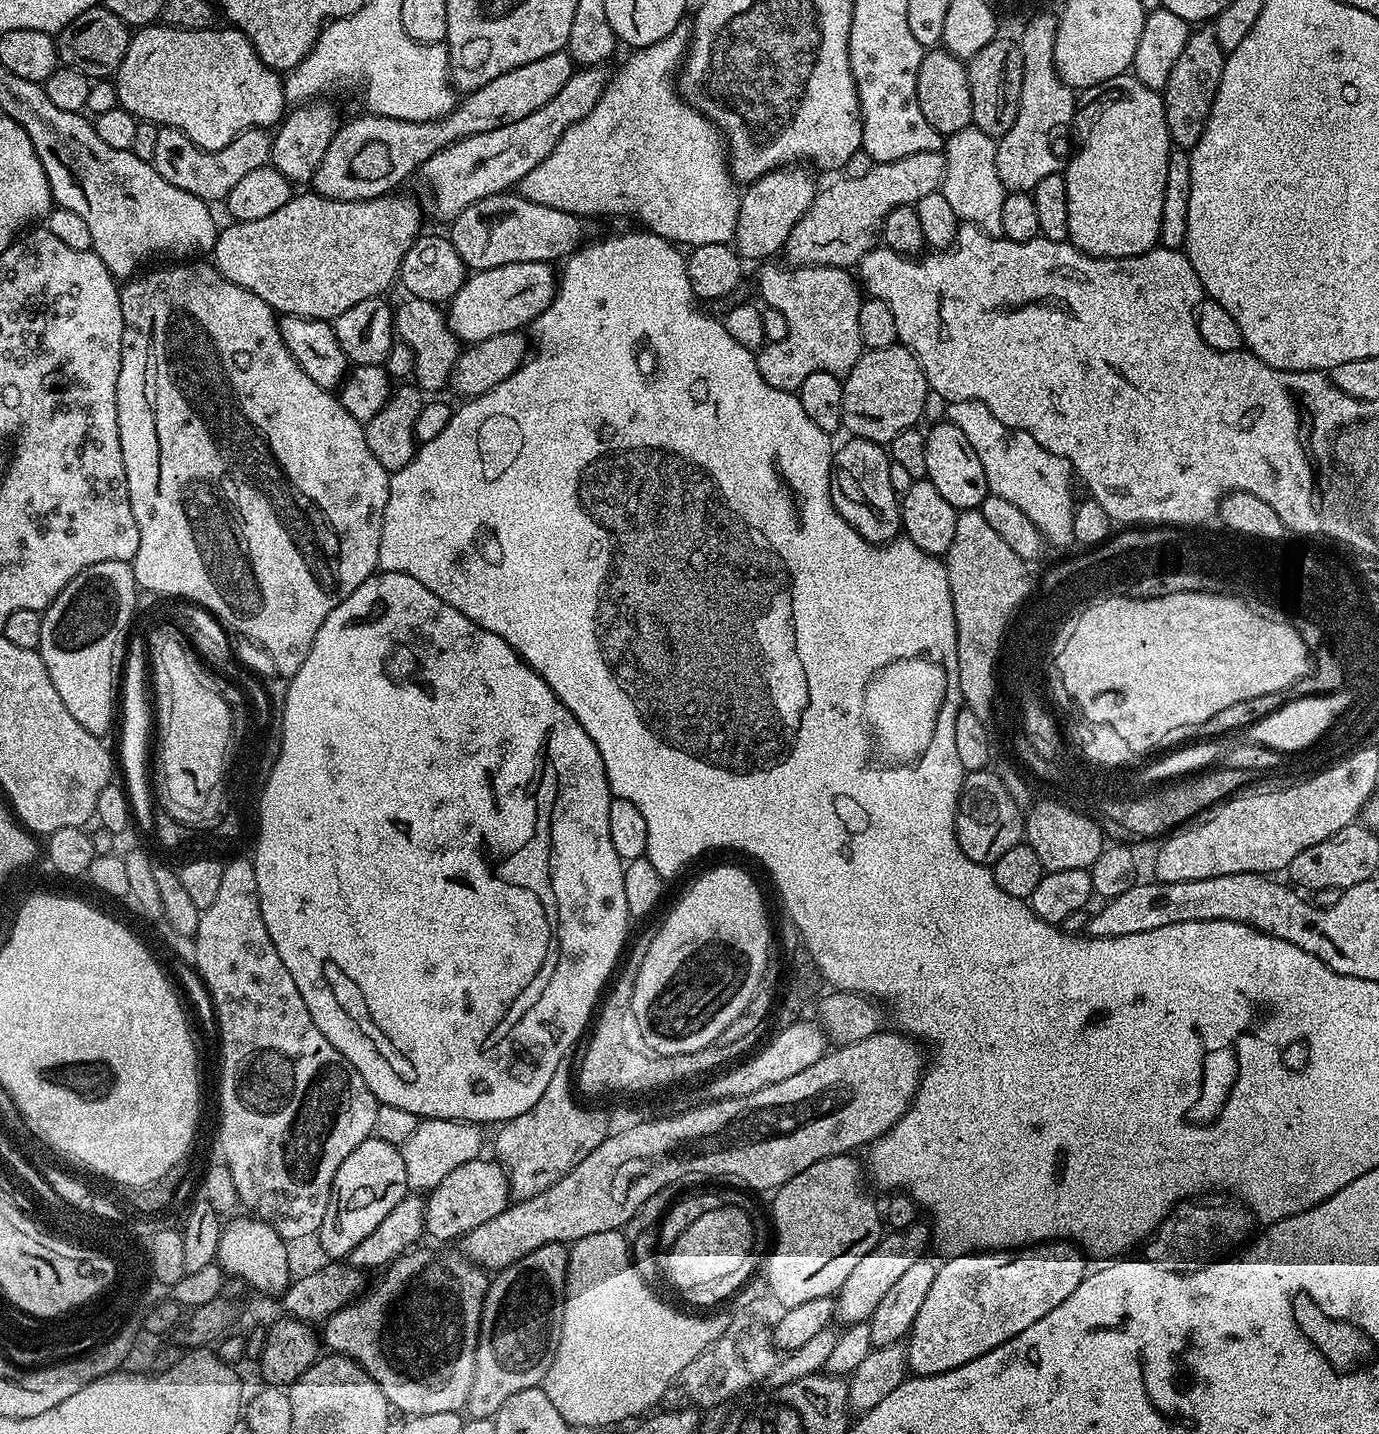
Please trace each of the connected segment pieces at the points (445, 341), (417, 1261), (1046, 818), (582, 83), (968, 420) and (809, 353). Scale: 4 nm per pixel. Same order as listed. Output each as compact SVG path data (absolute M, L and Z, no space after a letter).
M404 298L394 308L394 332L414 354L415 387L425 394L443 393L440 391L449 387L452 371L462 351L461 341L450 330L445 309L425 300Z
M425 1246L409 1250L402 1256L397 1256L391 1264L383 1269L380 1281L365 1291L363 1295L352 1301L344 1308L339 1308L334 1315L323 1321L324 1336L322 1332L322 1344L329 1353L338 1356L348 1356L356 1361L365 1372L378 1382L382 1394L386 1394L389 1405L400 1412L404 1412L405 1417L421 1416L422 1414L442 1414L443 1412L460 1412L467 1405L470 1398L470 1382L474 1382L474 1354L476 1353L476 1343L478 1342L478 1330L480 1329L480 1315L484 1299L488 1293L490 1276L479 1264L473 1264L471 1260L465 1258L459 1251L456 1252L431 1252Z
M1037 799L1026 812L1026 842L1038 854L1042 866L1054 870L1091 869L1098 854L1106 847L1106 836L1091 816L1059 799Z
M600 66L581 67L573 71L570 82L566 82L566 86L562 86L562 90L558 90L558 94L554 94L554 98L550 98L550 102L546 102L542 110L534 110L534 114L526 114L526 118L510 122L510 126L498 126L498 130L486 130L482 134L467 136L438 150L438 154L434 154L426 161L418 173L418 180L432 191L432 208L436 211L437 218L451 222L458 214L462 214L462 210L466 210L466 206L482 198L490 198L499 192L515 189L520 180L526 178L526 174L530 174L530 170L534 170L538 162L545 160L550 150L554 150L554 146L558 146L562 134L566 134L570 126L586 118L586 114L590 114L590 110L598 106L598 98L602 98L604 88L610 79L609 73L604 73L604 70Z
M953 400L948 405L946 413L947 423L958 426L962 434L966 434L970 446L974 446L974 454L978 454L978 462L982 462L982 470L986 470L986 482L991 495L998 498L1006 498L1006 502L1018 506L1034 526L1043 534L1045 541L1056 548L1064 548L1074 541L1074 510L1076 504L1072 500L1072 480L1074 484L1074 473L1072 464L1064 456L1050 454L1028 432L1017 432L1007 428L994 414L977 400Z
M768 262L761 267L764 269L760 272L760 296L765 305L782 310L788 333L782 342L765 343L756 352L762 378L770 382L770 386L778 386L778 390L796 392L810 374L825 372L841 378L847 376L861 352L865 351L858 334L862 292L857 277L847 268L817 264L783 268L776 263Z

